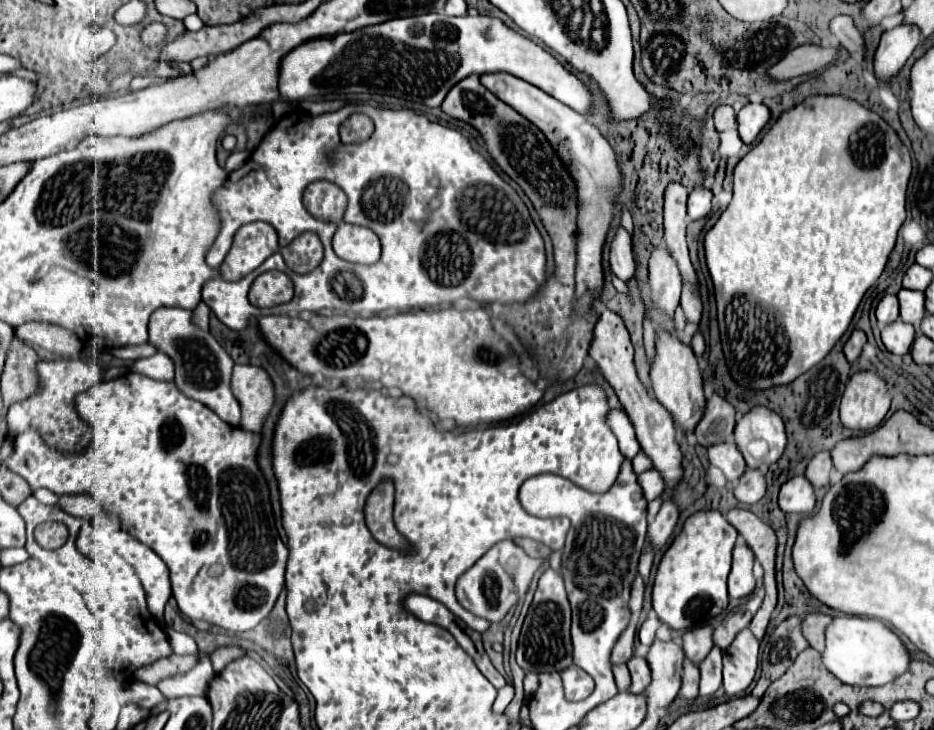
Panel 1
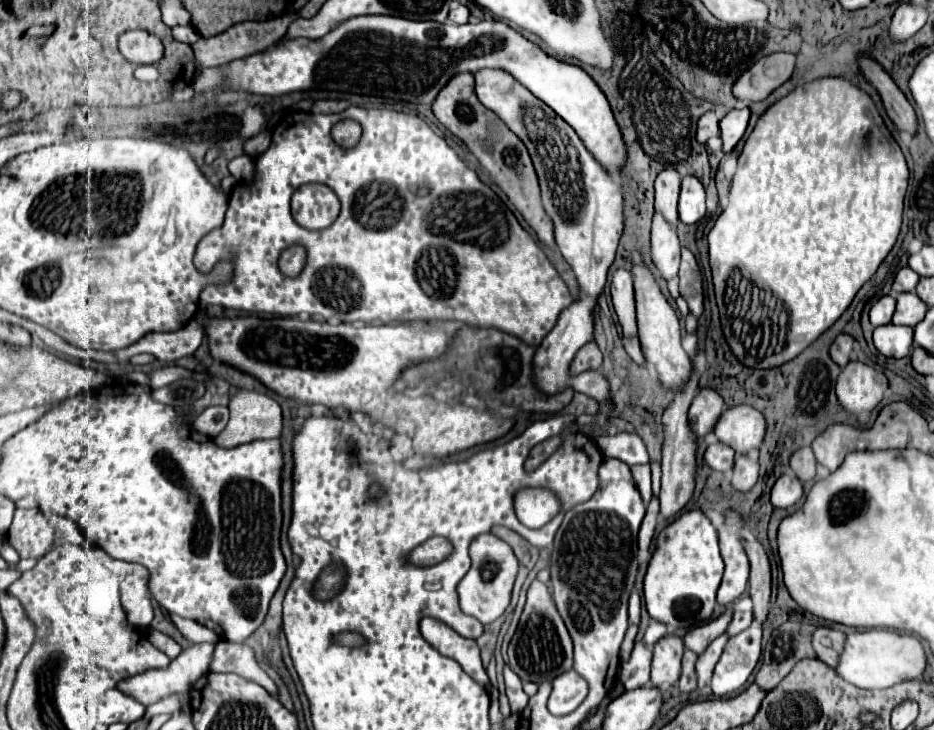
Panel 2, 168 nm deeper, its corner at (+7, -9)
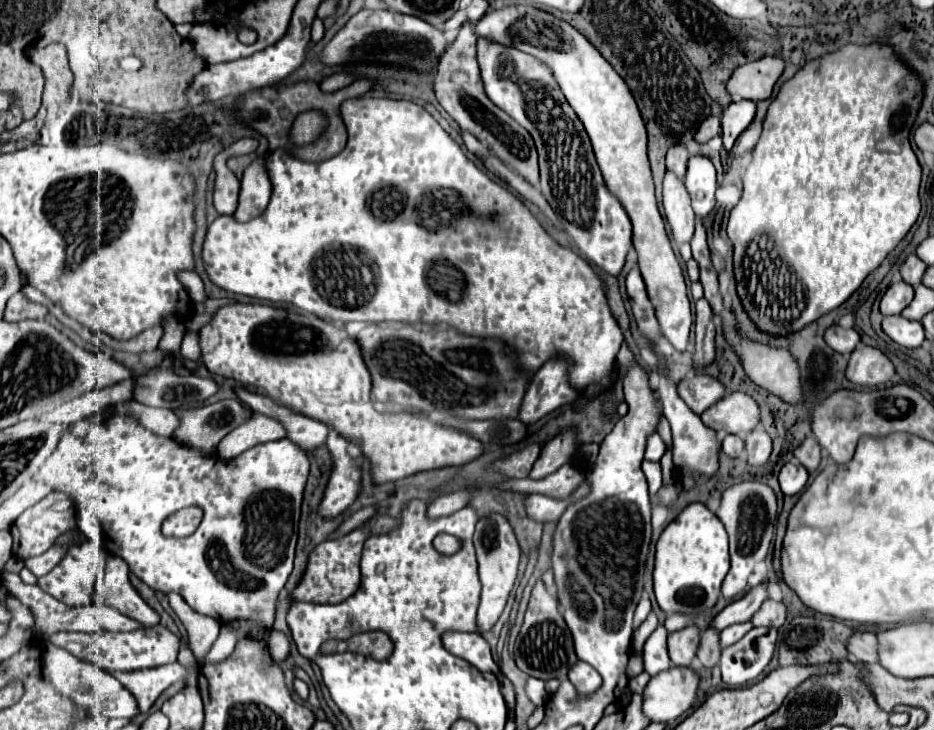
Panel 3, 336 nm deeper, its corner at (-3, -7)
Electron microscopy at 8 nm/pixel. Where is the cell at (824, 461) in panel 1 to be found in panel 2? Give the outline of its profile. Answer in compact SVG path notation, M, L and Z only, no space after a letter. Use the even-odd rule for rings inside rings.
M809 446L799 448L793 456L791 456L791 470L795 472L795 476L801 482L813 480L815 478L815 456L811 452Z

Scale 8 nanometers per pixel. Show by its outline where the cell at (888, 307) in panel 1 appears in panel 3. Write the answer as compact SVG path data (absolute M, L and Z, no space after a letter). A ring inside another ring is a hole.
M895 282L881 298L881 314L897 316L903 312L905 306L909 306L911 300L913 300L913 286L907 286L905 282Z

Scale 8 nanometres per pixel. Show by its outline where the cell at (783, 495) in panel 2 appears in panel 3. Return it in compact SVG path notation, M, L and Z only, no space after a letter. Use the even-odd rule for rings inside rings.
M797 462L785 464L779 472L779 484L781 484L781 490L785 496L795 496L807 484L807 470Z

